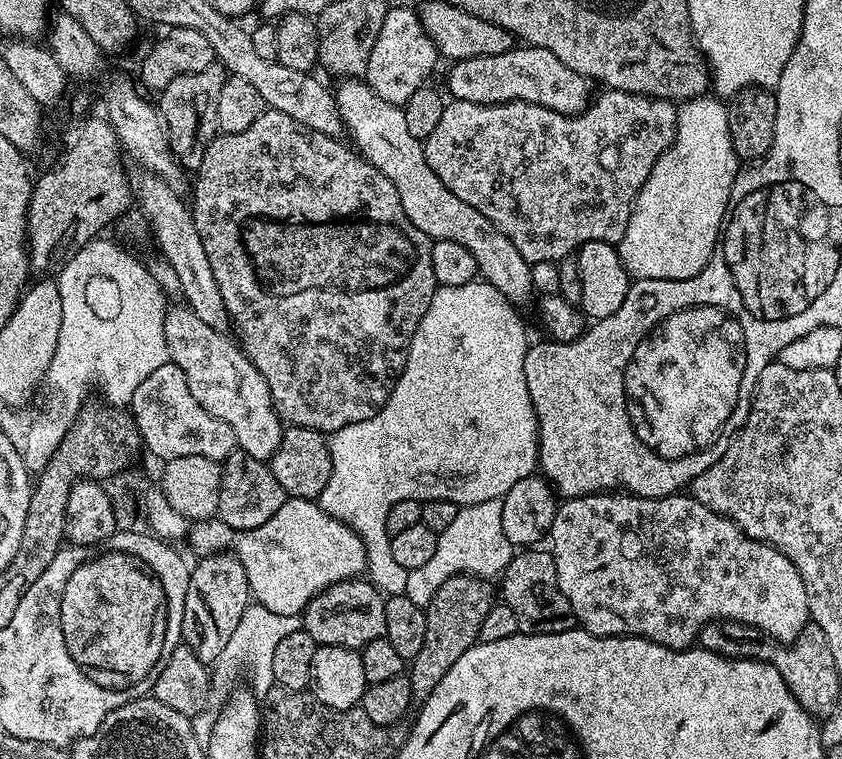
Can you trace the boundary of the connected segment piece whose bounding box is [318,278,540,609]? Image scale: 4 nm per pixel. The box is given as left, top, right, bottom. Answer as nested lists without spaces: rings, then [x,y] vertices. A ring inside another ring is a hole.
[[[480,278],[470,281],[466,286],[437,287],[434,298],[430,298],[430,306],[426,310],[422,322],[418,322],[418,330],[408,347],[406,366],[400,377],[397,378],[395,386],[392,387],[388,401],[370,418],[366,418],[362,422],[354,422],[342,430],[331,433],[328,440],[330,462],[332,463],[330,482],[326,482],[326,490],[322,490],[318,503],[321,510],[328,513],[329,516],[338,518],[346,526],[350,526],[358,534],[358,538],[362,538],[364,548],[368,552],[367,579],[385,597],[406,595],[410,598],[410,602],[414,602],[419,608],[427,609],[432,600],[432,595],[438,590],[438,586],[442,586],[442,582],[446,582],[451,576],[466,575],[496,578],[503,573],[504,567],[512,561],[514,545],[502,531],[502,500],[510,490],[510,486],[522,482],[522,478],[531,476],[537,471],[540,456],[538,422],[534,414],[534,406],[530,402],[530,392],[526,390],[526,376],[524,374],[524,359],[530,347],[530,339],[528,340],[527,334],[524,333],[524,324],[515,311],[517,312],[517,309],[511,300],[505,298],[494,286],[484,283],[483,279]],[[436,499],[456,503],[460,507],[454,517],[454,522],[451,522],[450,526],[438,535],[438,547],[434,549],[432,557],[422,566],[418,566],[418,570],[407,572],[405,568],[398,566],[398,562],[394,562],[394,558],[390,558],[390,546],[385,542],[386,513],[389,512],[390,506],[394,506],[394,502],[402,502],[403,500],[425,502]]]

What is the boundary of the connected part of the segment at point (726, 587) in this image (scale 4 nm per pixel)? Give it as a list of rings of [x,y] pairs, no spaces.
[[[589,494],[587,496],[574,496],[565,499],[557,507],[556,517],[552,523],[550,533],[550,551],[554,558],[554,566],[558,574],[558,586],[562,594],[570,602],[570,606],[576,615],[577,625],[585,628],[591,636],[641,636],[655,644],[661,644],[667,648],[691,648],[697,643],[700,631],[712,621],[736,621],[740,624],[748,624],[751,627],[761,628],[766,634],[772,635],[782,645],[787,646],[802,634],[804,627],[810,623],[808,615],[808,599],[806,598],[806,586],[802,582],[802,574],[774,546],[752,540],[729,516],[718,514],[702,502],[698,502],[691,494],[673,494],[671,496],[634,496],[631,494]]]

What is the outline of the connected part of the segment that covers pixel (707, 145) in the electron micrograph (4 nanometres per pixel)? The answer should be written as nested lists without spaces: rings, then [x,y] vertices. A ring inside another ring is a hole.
[[[708,94],[683,101],[676,109],[676,136],[671,146],[660,155],[658,162],[654,162],[650,178],[646,178],[632,204],[626,234],[618,245],[629,277],[632,280],[689,280],[698,275],[712,260],[728,210],[730,190],[741,168],[741,161],[730,142],[727,103]]]

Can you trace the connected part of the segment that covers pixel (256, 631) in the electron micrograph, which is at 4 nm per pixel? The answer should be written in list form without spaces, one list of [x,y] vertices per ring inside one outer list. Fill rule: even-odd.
[[[252,602],[242,614],[238,626],[234,630],[230,642],[226,642],[226,650],[217,658],[214,665],[214,696],[217,701],[228,699],[230,693],[237,687],[236,679],[240,672],[248,672],[252,679],[251,691],[257,697],[263,698],[276,684],[274,678],[274,649],[278,642],[286,638],[286,634],[301,631],[302,620],[300,616],[283,616],[266,610],[261,604]]]

